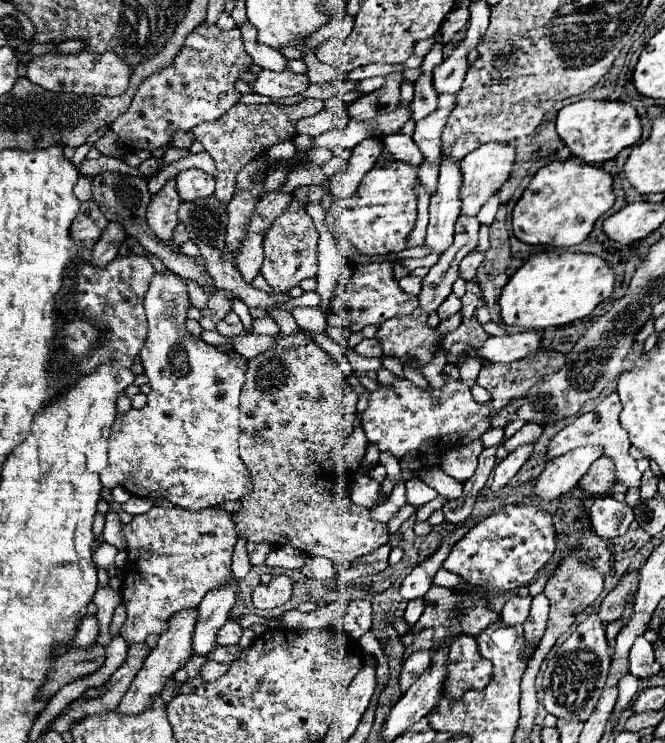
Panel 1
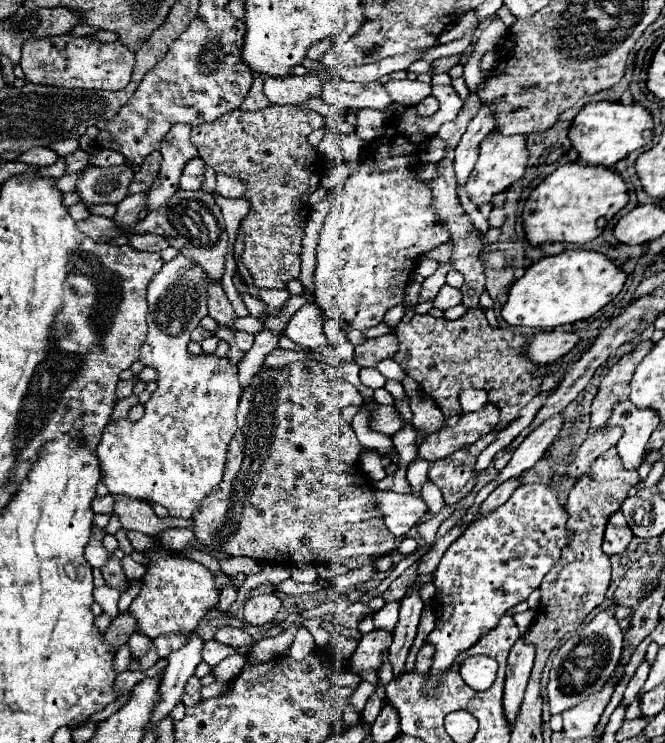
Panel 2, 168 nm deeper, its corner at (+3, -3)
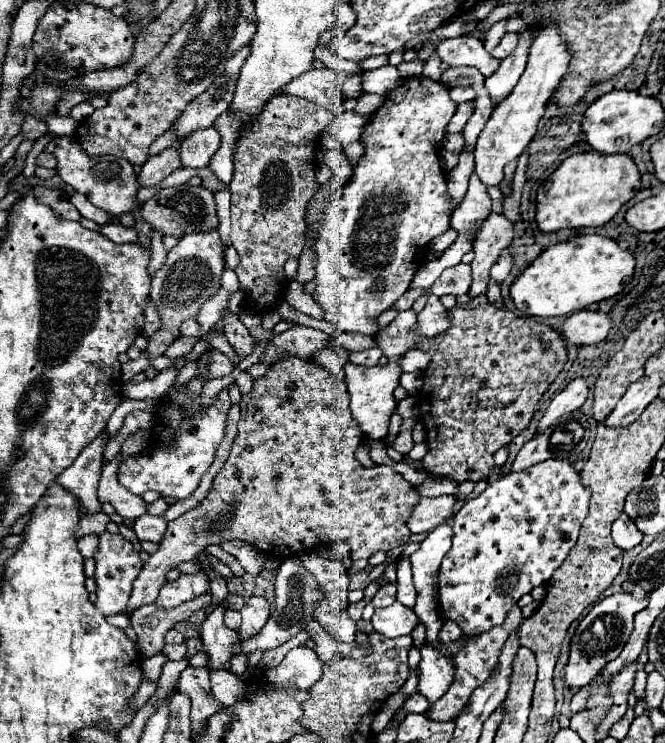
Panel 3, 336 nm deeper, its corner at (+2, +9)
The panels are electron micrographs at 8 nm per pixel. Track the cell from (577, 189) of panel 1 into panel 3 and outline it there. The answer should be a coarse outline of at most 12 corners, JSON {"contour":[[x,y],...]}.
{"contour":[[628,154],[568,156],[536,194],[542,232],[602,226],[640,190]]}

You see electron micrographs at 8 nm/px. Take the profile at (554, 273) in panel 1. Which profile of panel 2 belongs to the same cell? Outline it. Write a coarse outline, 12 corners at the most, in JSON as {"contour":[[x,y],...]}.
{"contour":[[593,250],[525,270],[501,316],[553,330],[609,304],[627,274]]}

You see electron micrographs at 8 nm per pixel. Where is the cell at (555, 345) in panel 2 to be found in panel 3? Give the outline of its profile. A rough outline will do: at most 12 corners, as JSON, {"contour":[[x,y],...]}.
{"contour":[[580,310],[562,324],[564,342],[602,342],[610,332],[604,312]]}

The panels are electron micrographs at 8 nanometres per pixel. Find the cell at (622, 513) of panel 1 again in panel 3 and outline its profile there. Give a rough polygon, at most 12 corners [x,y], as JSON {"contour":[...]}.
{"contour":[[622,512],[612,524],[612,540],[622,550],[642,542],[642,532]]}

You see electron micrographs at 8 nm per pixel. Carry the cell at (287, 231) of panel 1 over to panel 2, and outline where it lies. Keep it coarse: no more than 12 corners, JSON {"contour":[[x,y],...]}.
{"contour":[[271,104],[195,126],[241,180],[243,264],[257,288],[299,278],[325,162],[319,112]]}

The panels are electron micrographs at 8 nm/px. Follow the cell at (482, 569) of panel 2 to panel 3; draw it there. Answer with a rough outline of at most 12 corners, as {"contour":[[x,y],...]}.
{"contour":[[568,460],[490,482],[452,518],[444,620],[504,624],[578,540]]}

